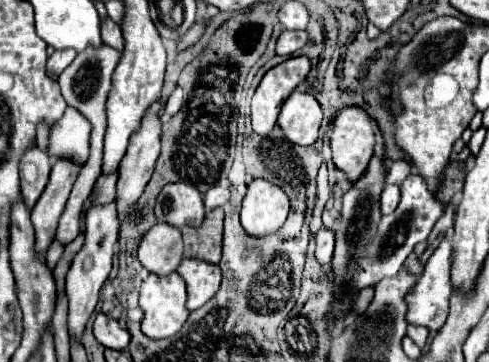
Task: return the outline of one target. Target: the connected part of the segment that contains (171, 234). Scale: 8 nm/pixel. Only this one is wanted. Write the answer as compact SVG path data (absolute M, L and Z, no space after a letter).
M164 222L152 226L140 242L138 260L154 274L174 272L182 260L180 230Z

